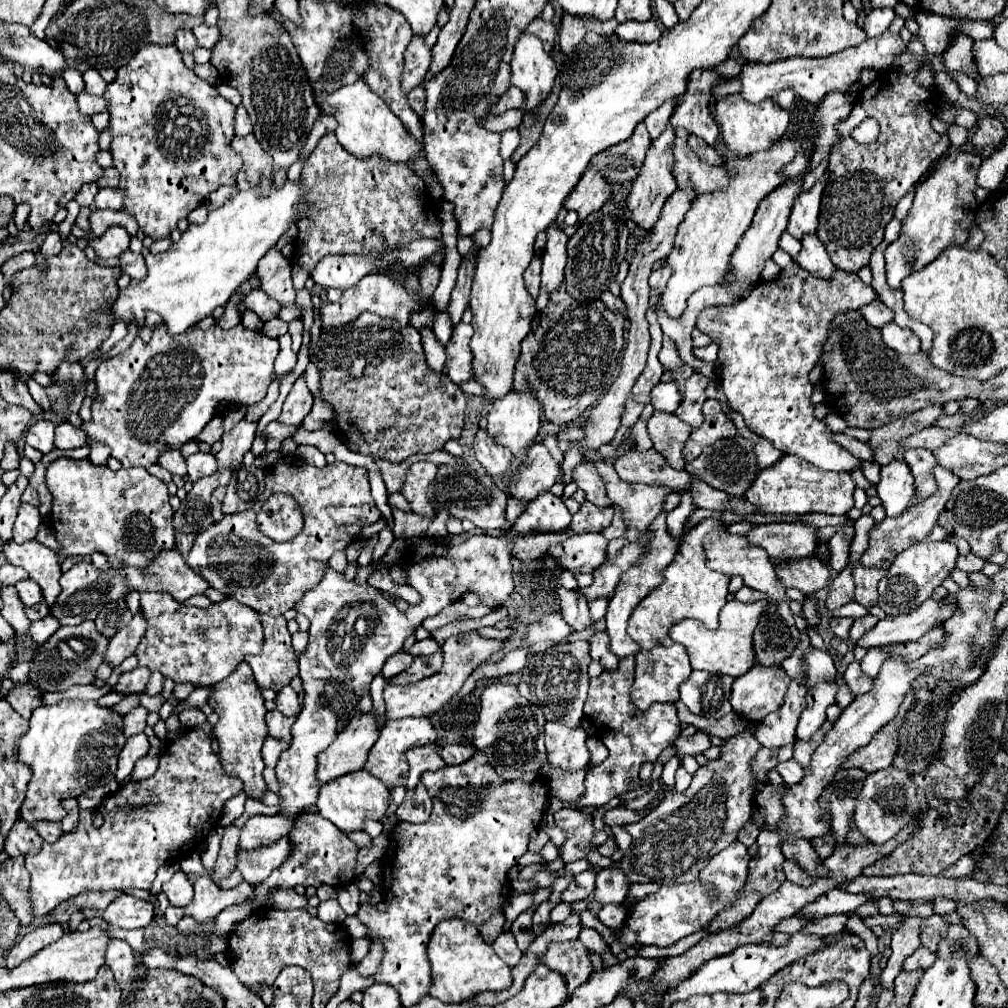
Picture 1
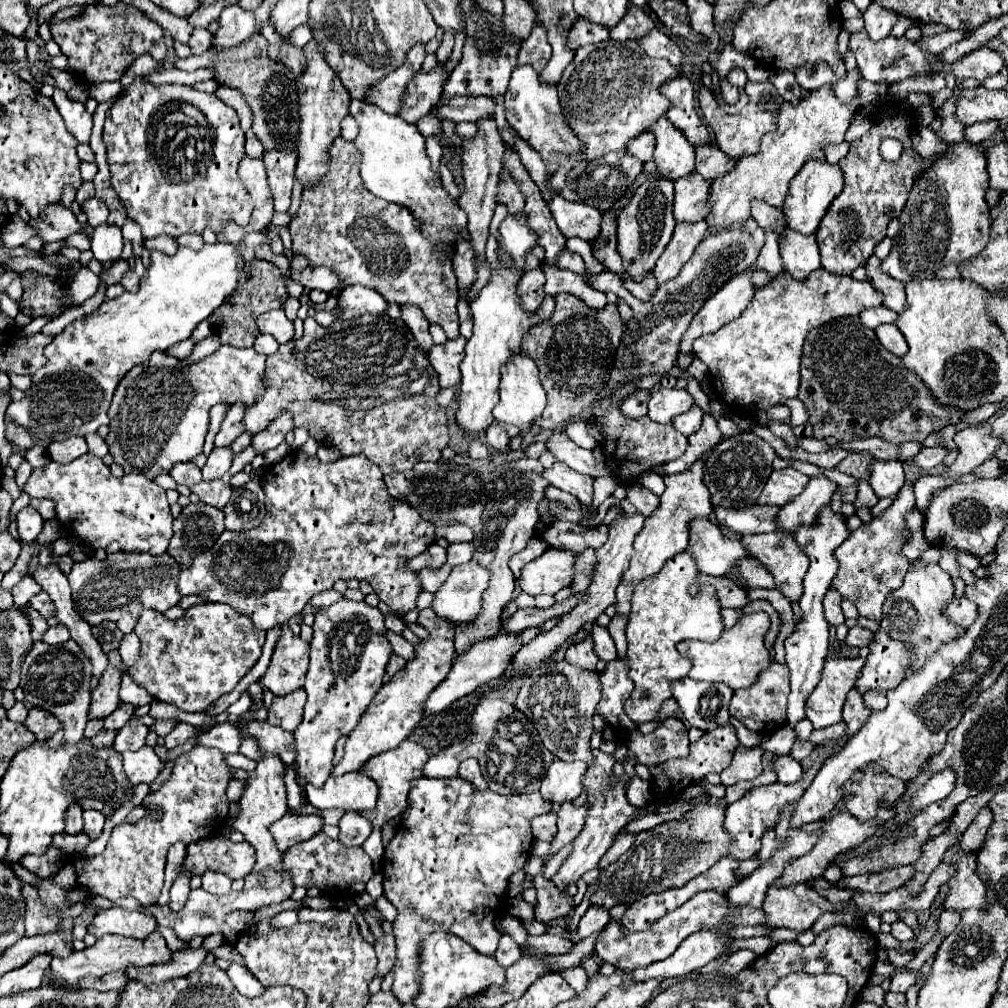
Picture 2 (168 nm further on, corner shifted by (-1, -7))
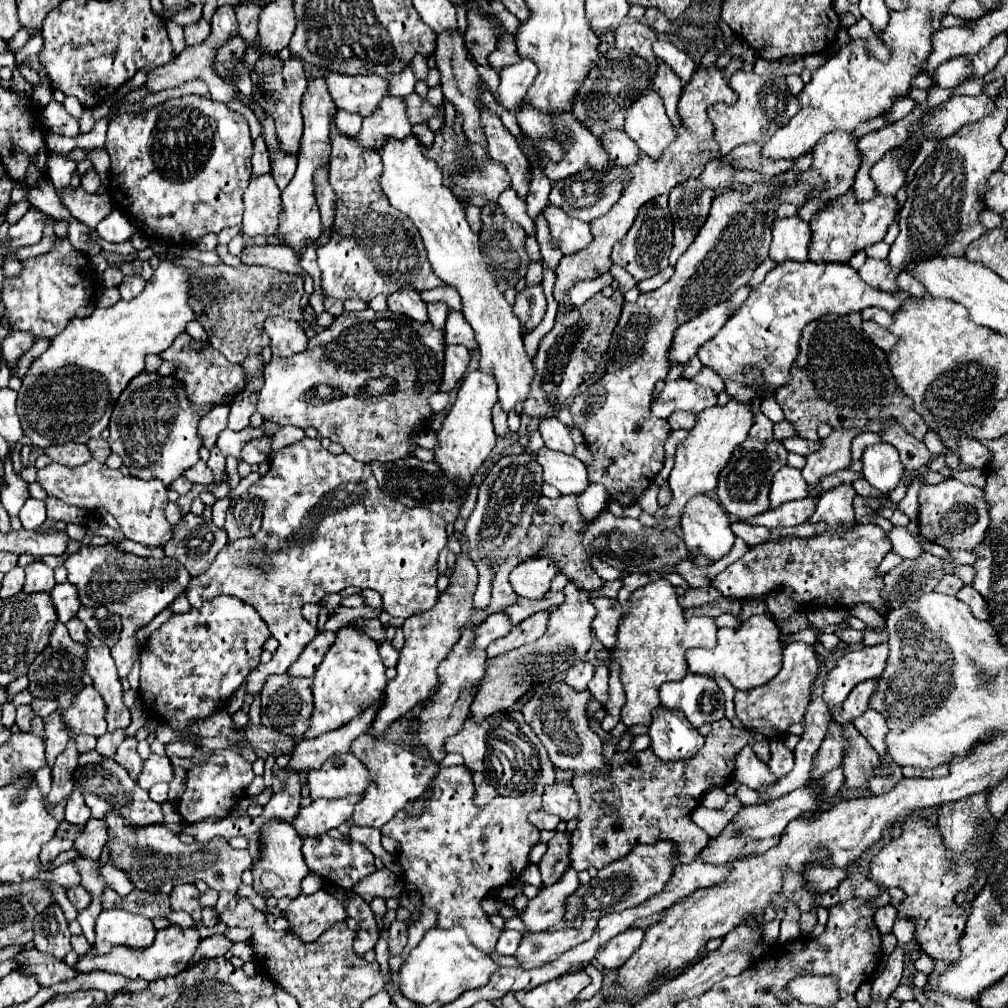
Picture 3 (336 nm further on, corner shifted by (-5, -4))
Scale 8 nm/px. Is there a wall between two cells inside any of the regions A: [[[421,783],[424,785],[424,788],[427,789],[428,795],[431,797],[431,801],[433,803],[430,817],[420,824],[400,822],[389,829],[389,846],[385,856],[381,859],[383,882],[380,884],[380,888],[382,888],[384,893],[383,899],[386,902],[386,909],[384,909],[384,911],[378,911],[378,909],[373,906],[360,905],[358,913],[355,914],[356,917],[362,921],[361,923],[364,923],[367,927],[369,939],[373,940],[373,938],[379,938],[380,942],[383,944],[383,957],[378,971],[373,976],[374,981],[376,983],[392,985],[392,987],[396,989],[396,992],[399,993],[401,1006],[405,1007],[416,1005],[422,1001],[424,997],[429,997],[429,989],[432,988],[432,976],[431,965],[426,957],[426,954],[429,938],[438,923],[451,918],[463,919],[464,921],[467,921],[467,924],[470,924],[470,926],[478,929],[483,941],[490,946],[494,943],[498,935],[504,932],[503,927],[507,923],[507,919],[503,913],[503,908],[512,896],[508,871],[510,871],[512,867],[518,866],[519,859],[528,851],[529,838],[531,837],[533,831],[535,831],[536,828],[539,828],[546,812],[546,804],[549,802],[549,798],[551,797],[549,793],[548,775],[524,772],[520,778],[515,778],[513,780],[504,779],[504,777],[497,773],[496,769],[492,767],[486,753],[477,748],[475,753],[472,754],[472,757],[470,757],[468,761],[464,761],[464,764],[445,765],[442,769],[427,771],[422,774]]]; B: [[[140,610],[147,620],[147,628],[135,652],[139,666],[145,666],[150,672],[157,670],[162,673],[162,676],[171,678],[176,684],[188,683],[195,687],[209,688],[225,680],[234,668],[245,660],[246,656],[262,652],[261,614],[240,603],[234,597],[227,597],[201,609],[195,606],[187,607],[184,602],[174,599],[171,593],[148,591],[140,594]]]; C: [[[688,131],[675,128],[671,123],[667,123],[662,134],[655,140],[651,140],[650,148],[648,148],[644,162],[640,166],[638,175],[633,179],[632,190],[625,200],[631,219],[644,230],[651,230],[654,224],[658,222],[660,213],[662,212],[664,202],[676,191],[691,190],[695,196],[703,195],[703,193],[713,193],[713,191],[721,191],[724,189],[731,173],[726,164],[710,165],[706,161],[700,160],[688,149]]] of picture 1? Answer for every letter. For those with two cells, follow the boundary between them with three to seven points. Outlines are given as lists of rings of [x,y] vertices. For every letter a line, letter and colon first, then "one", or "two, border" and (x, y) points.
A: one
B: one
C: two, border (676, 128), (675, 139), (672, 145), (672, 155), (674, 157), (672, 176), (677, 187)

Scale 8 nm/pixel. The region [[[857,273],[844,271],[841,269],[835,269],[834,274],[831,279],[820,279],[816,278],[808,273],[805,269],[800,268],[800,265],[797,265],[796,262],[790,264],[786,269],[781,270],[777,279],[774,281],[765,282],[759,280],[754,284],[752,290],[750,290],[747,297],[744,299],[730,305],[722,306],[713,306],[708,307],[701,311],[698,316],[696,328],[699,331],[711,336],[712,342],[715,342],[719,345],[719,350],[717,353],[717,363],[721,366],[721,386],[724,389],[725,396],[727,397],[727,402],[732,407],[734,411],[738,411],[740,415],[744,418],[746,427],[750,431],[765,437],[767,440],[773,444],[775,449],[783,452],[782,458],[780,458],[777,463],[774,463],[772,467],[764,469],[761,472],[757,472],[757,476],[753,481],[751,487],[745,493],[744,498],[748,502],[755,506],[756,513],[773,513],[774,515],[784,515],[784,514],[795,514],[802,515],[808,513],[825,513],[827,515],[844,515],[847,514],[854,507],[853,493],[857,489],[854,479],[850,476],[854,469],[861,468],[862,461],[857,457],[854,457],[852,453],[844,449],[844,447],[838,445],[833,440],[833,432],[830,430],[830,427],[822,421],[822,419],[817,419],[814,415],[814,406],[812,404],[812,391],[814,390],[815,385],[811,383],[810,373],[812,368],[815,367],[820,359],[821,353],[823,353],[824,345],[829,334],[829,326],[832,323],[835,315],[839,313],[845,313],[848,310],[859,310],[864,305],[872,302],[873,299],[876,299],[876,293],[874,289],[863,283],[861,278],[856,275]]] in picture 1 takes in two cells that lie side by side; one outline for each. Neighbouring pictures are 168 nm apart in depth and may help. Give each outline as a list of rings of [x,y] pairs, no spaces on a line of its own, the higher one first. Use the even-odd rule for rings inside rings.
[[[796,262],[781,270],[777,279],[754,284],[747,297],[730,305],[708,307],[698,316],[696,328],[711,336],[719,345],[717,363],[721,366],[721,386],[727,402],[744,418],[750,431],[765,437],[775,449],[791,454],[825,469],[826,471],[852,472],[861,468],[862,461],[833,440],[830,427],[817,419],[812,404],[810,373],[823,353],[829,326],[835,315],[848,310],[859,310],[876,299],[874,289],[863,283],[857,273],[835,269],[831,279],[816,278]]]
[[[783,454],[772,467],[757,472],[744,498],[755,506],[756,513],[844,515],[854,507],[853,493],[857,489],[850,475],[850,472],[826,471],[796,455]]]

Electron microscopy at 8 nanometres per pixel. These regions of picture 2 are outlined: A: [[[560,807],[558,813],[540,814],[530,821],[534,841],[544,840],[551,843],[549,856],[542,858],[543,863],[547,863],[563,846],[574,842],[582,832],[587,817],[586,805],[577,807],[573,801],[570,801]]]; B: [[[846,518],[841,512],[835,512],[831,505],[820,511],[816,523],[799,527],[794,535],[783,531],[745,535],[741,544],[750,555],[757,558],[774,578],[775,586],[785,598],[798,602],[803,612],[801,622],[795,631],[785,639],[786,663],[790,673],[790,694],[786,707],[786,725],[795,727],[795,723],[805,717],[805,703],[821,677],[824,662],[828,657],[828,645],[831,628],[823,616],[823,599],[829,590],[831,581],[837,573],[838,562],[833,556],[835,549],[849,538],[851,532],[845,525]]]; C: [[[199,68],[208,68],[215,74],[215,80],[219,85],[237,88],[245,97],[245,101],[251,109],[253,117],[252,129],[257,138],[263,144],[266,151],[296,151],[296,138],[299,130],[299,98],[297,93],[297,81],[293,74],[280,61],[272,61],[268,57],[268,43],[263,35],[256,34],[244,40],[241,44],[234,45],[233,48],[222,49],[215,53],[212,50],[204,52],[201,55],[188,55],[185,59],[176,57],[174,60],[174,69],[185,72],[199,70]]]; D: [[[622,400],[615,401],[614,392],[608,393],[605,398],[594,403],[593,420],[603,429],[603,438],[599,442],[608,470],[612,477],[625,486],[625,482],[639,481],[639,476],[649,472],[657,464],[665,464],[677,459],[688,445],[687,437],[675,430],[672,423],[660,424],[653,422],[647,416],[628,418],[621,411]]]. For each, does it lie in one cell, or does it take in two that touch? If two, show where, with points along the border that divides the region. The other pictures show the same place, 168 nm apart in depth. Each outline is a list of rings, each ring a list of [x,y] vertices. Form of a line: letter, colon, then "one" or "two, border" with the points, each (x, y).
A: two, border (558, 813), (556, 833), (549, 842)
B: two, border (794, 535), (794, 541), (808, 557), (808, 567), (801, 582), (802, 590), (799, 602)
C: one
D: one

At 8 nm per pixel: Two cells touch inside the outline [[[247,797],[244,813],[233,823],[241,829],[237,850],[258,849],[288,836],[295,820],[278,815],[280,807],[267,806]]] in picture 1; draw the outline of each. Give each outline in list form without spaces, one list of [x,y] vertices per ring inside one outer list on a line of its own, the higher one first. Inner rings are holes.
[[[247,797],[247,800],[244,805],[245,808],[244,813],[233,822],[234,825],[238,827],[238,829],[244,827],[246,821],[248,821],[248,819],[250,819],[250,817],[253,817],[254,815],[262,814],[262,815],[273,816],[276,815],[280,810],[280,807],[278,807],[278,805],[267,806],[259,801],[260,800]]]
[[[254,815],[250,817],[241,828],[241,836],[237,850],[258,849],[279,841],[281,837],[288,836],[295,820],[281,815]]]

